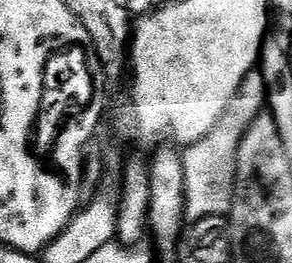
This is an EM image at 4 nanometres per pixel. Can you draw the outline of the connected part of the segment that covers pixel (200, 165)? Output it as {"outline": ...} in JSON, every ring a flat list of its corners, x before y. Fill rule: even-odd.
{"outline":[[251,72,246,75,236,92,226,103,219,120,205,138,192,143,181,151,182,184,184,187,184,214,187,219,204,216,229,215,234,202,234,160,240,140,252,120,263,111,266,103,266,85,261,73]]}

